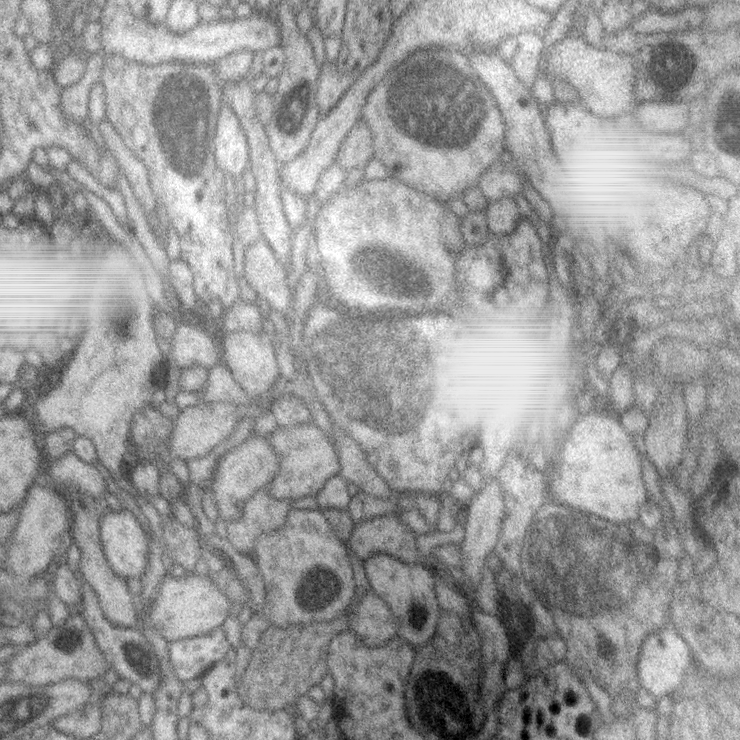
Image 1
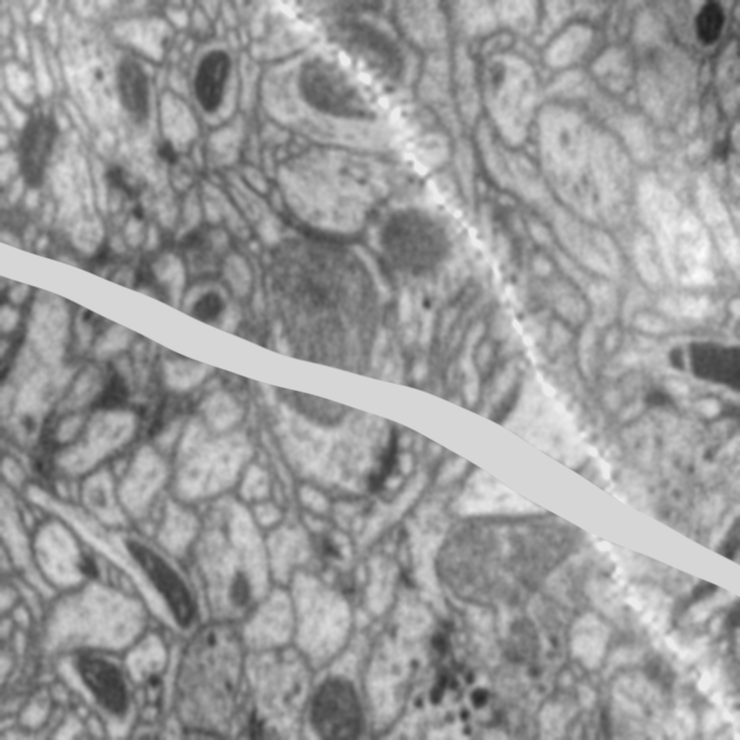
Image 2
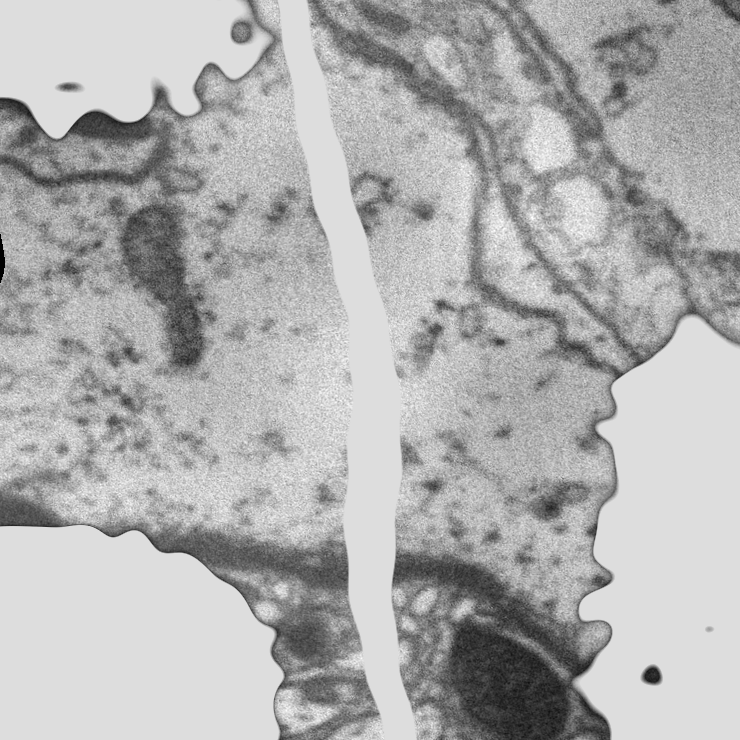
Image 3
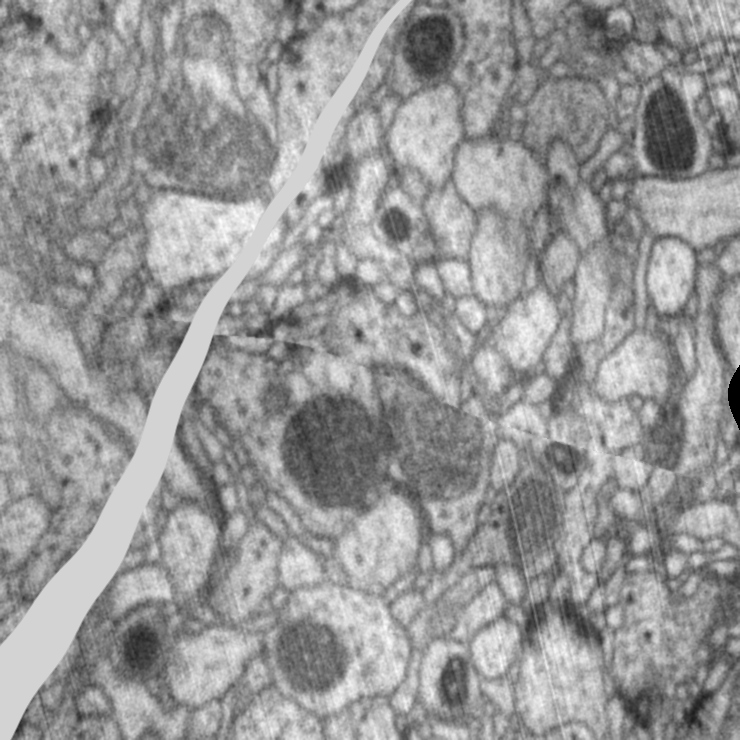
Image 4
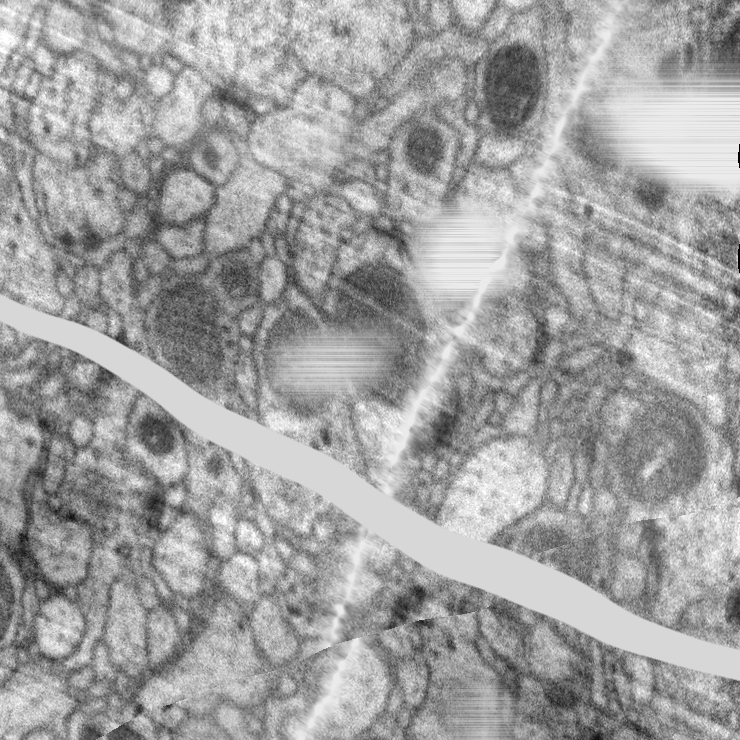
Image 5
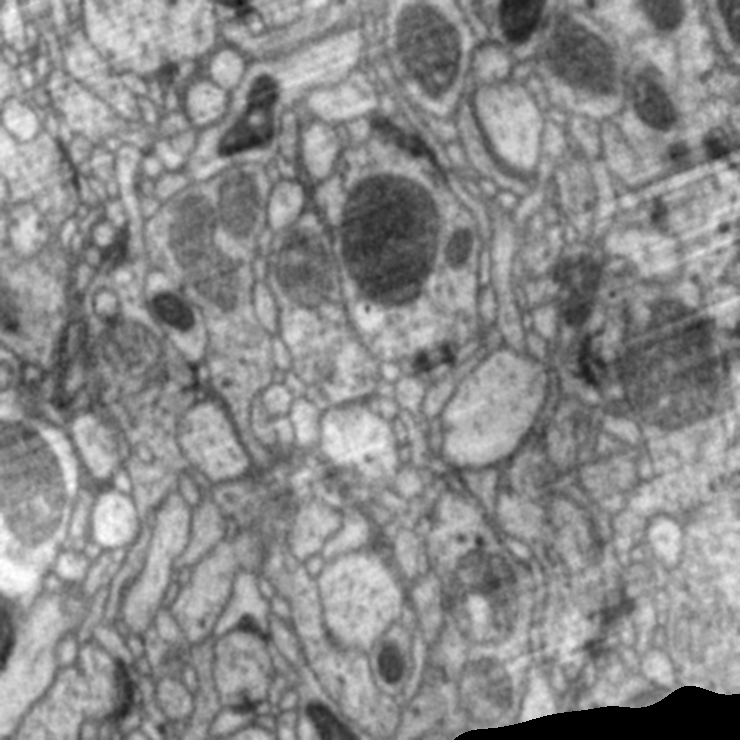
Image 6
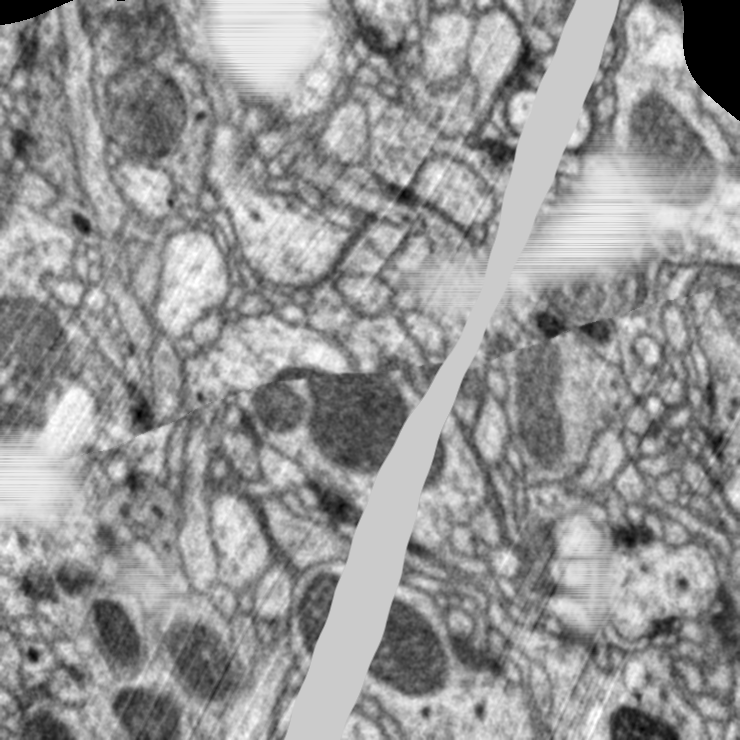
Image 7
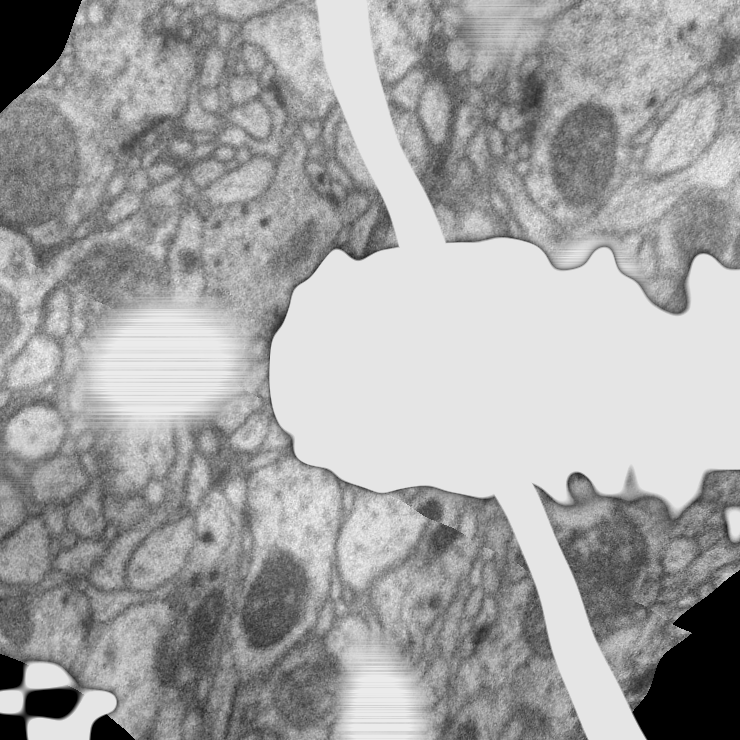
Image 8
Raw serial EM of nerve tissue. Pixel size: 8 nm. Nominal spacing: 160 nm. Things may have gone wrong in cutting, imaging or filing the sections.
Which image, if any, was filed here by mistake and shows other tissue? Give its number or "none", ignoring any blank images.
3

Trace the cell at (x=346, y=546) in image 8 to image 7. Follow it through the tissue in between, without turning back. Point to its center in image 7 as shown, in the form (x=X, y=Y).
(x=194, y=278)

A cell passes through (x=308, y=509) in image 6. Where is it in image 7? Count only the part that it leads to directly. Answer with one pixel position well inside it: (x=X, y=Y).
(x=344, y=137)

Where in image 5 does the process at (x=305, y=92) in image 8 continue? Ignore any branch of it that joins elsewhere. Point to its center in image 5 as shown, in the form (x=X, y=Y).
(x=117, y=125)

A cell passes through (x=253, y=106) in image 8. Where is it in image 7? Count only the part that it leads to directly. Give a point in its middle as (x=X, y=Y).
(x=631, y=484)

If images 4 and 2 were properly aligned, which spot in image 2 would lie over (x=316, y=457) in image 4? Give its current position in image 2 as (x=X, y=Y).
(x=421, y=239)

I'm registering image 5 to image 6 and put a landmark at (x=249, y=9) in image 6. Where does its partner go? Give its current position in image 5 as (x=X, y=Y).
(x=248, y=109)

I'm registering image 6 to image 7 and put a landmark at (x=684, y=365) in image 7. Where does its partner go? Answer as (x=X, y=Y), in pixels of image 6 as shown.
(x=82, y=260)

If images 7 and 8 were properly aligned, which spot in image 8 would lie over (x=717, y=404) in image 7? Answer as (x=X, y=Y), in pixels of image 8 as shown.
(x=135, y=134)

